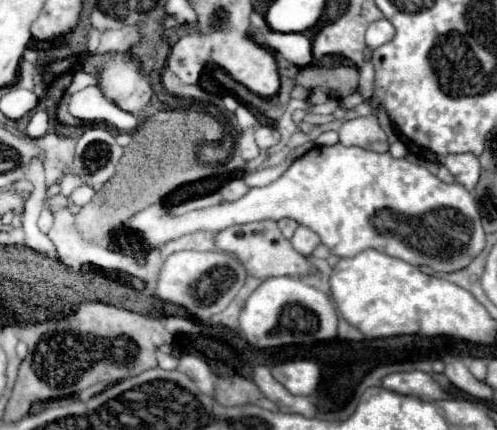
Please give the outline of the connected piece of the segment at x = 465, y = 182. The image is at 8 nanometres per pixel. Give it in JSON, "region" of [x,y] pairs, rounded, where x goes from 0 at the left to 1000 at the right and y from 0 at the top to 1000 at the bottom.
{"region":[[[924,356],[924,360],[899,360],[895,388],[907,398],[915,421],[932,430],[940,444],[952,444],[964,421],[964,370],[952,356]]]}

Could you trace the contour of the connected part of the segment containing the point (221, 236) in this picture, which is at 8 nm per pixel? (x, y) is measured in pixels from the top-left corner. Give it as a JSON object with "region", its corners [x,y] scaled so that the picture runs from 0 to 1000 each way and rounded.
{"region":[[[517,514],[517,519],[493,519],[493,523],[469,523],[449,537],[433,542],[433,579],[449,588],[469,588],[481,612],[493,621],[501,644],[517,649],[541,649],[541,644],[606,644],[606,640],[630,640],[638,635],[634,621],[622,612],[618,598],[598,588],[581,556],[565,547],[565,533],[557,514]]]}

